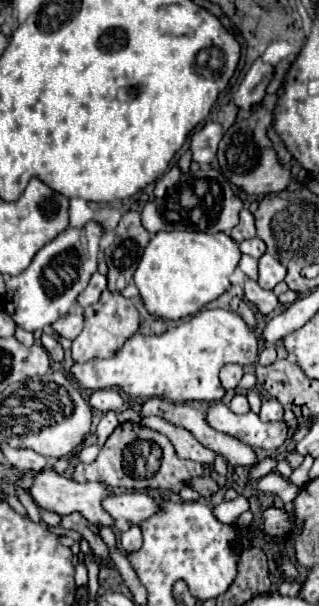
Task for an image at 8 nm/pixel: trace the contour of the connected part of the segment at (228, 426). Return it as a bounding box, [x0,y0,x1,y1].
[206,402,288,450]

